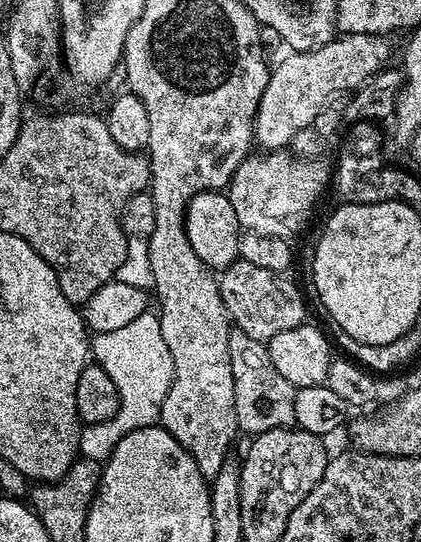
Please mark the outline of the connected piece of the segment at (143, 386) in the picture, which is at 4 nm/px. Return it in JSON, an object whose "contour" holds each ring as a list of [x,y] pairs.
{"contour":[[[153,311],[139,315],[127,327],[96,334],[91,341],[91,357],[104,367],[107,375],[111,375],[115,391],[119,391],[119,411],[106,421],[85,425],[81,430],[80,456],[104,463],[123,435],[131,435],[131,431],[139,431],[139,427],[160,422],[163,399],[167,399],[167,391],[173,382],[173,360],[163,339],[161,318]]]}

